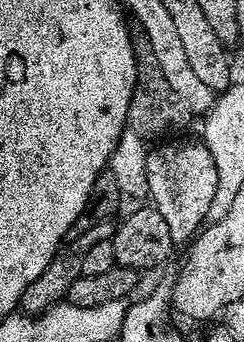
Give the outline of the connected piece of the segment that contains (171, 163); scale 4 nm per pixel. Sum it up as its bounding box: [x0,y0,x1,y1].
[146,137,216,247]

